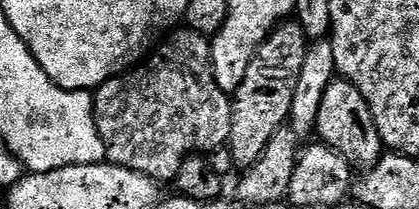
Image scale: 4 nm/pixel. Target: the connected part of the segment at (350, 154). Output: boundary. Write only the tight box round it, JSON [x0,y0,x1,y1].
[316,78,384,169]

